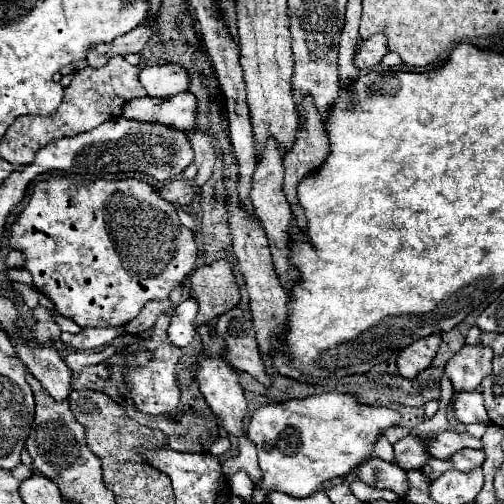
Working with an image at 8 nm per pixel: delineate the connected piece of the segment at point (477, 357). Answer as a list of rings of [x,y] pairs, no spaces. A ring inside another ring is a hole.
[[[463,345],[445,365],[455,391],[471,391],[491,373],[493,351],[485,345]]]

